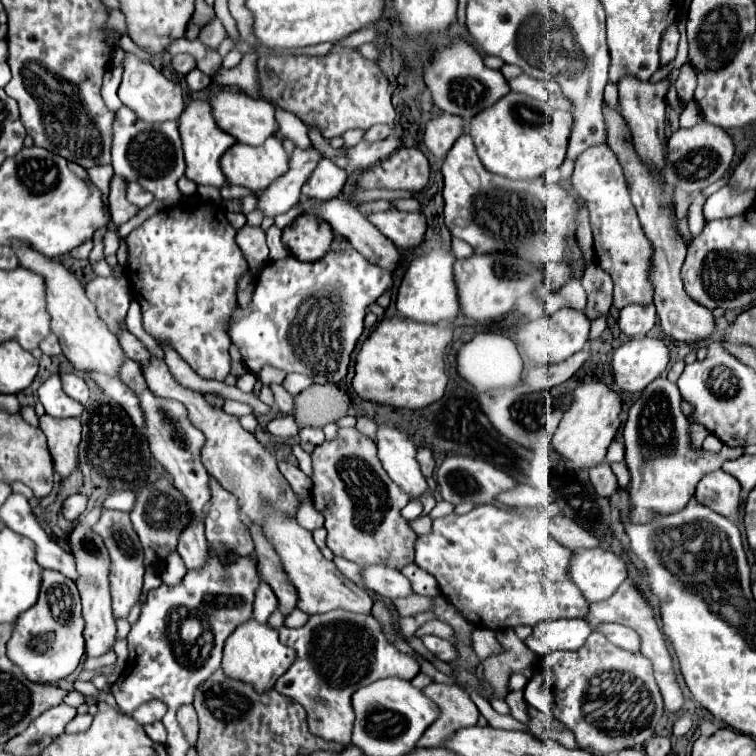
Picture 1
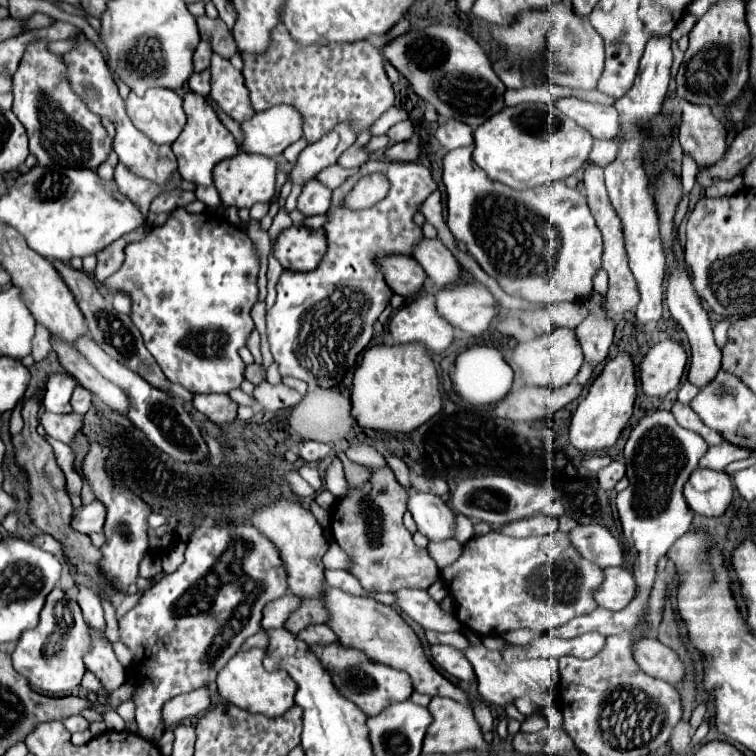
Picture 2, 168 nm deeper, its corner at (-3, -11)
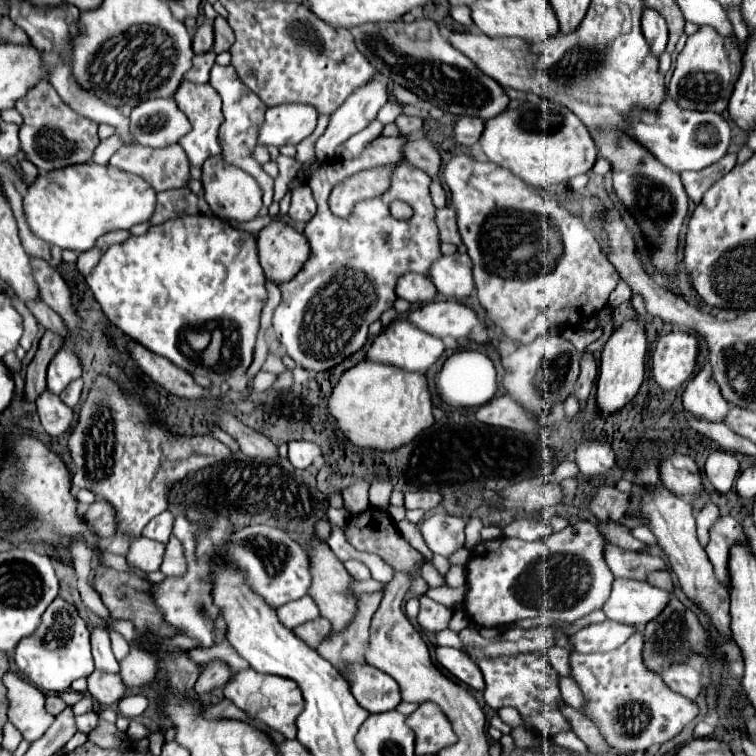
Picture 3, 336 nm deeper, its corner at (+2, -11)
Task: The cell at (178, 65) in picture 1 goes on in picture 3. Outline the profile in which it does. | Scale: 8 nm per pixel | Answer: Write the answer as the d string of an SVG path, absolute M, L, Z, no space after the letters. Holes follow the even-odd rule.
M205 21L201 27L197 27L197 33L193 37L193 51L205 53L213 45L213 21Z

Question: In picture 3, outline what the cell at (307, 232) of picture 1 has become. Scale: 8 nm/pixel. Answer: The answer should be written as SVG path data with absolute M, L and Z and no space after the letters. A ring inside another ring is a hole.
M273 221L257 233L257 255L267 281L281 285L291 281L309 259L309 243L289 223Z

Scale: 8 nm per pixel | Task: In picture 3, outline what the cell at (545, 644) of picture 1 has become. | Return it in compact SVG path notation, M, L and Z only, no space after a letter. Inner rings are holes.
M605 619L603 623L589 625L575 633L571 637L571 643L579 653L605 653L621 647L633 633L635 627Z

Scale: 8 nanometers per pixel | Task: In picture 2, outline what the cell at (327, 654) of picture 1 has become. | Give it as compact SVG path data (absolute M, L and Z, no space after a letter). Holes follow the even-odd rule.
M334 641L328 645L310 645L310 649L322 663L324 671L332 677L332 683L338 689L338 693L344 699L350 699L352 703L356 703L364 711L364 715L380 713L388 701L406 701L406 699L410 699L410 695L414 691L414 685L412 685L412 679L408 673L382 665L382 663L376 663L362 651L358 651L354 647L344 647L340 641Z

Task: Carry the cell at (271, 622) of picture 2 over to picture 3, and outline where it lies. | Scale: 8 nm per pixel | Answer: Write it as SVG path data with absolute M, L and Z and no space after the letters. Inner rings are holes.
M307 595L303 599L297 599L297 601L291 601L283 607L277 609L277 615L281 619L281 623L289 629L293 627L299 627L311 619L317 619L319 617L319 607L315 605L315 601Z

